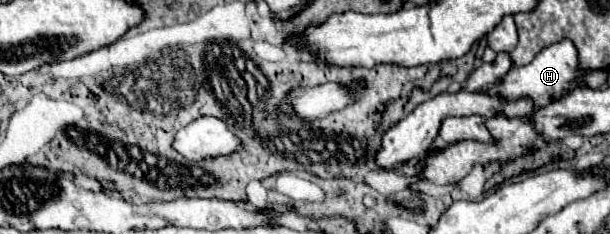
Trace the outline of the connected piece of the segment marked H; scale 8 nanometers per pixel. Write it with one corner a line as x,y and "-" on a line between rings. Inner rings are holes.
564,38
548,48
544,48
542,52
536,54
536,58
526,64
526,66
512,66
508,70
508,74
504,76
504,80
492,84
490,88
484,88
482,92
488,96
496,96
502,98
506,102
516,102
520,98
530,98
534,104
534,110
540,110
544,106
548,106
552,100
564,98
566,94
570,94
570,90
578,88
578,80
582,80
584,76
592,74
594,70
584,70
580,66
580,58
578,58
578,50
574,46
572,40

